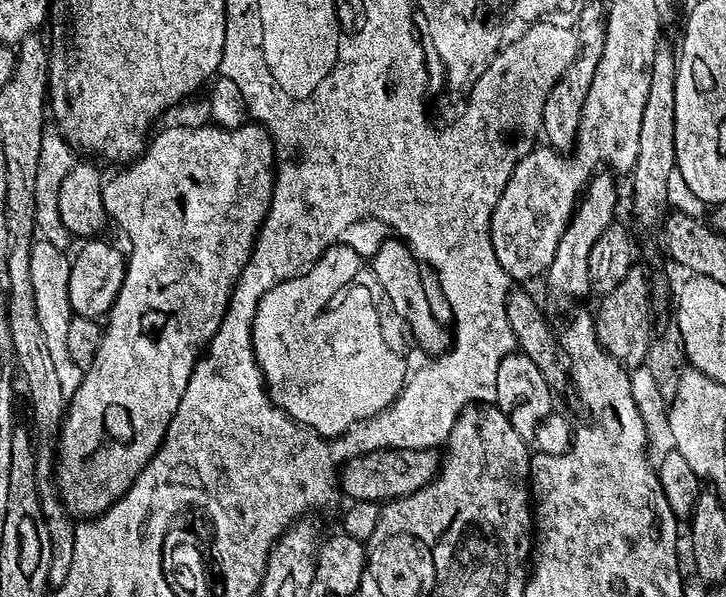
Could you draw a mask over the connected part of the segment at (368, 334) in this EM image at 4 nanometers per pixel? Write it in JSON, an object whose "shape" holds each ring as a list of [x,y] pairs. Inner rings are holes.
{"shape":[[[270,290],[260,297],[252,327],[253,351],[260,371],[272,383],[272,391],[291,413],[300,416],[300,420],[308,420],[308,424],[316,424],[316,428],[324,428],[324,432],[336,432],[336,428],[344,428],[352,420],[367,422],[395,404],[396,388],[400,388],[400,363],[384,348],[384,340],[380,340],[376,311],[369,296],[308,292],[308,298],[294,296],[276,304],[272,300]]]}

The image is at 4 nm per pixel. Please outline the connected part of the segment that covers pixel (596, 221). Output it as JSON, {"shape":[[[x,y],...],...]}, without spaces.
{"shape":[[[593,175],[588,181],[582,199],[576,206],[568,228],[564,231],[564,237],[556,251],[554,266],[547,272],[552,276],[552,284],[556,284],[556,292],[583,292],[585,296],[590,292],[590,279],[588,276],[588,259],[594,242],[598,242],[598,234],[606,230],[606,226],[613,223],[616,212],[616,184],[611,180],[613,177]]]}

